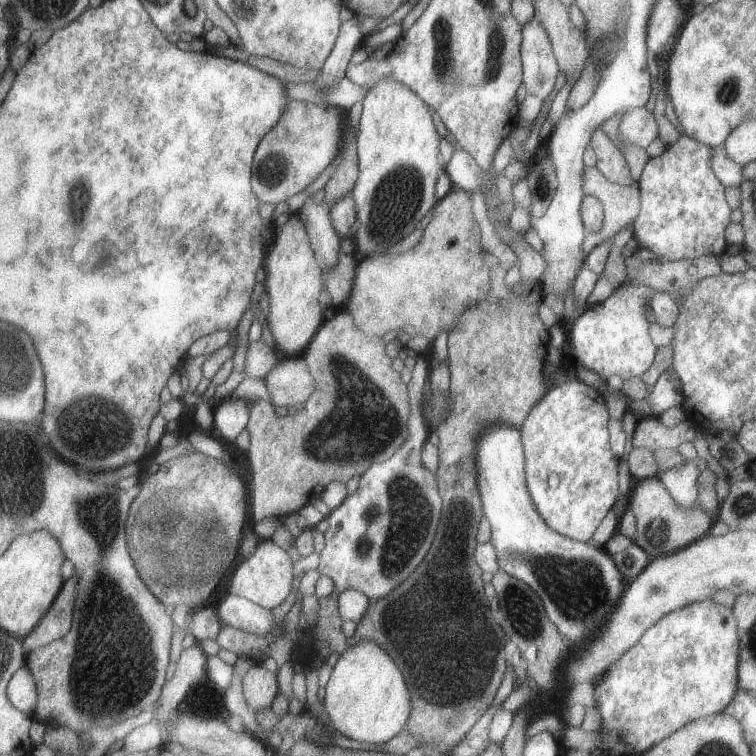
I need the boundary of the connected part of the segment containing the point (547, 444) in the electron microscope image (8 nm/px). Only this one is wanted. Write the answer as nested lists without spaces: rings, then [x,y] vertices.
[[[576,376],[564,386],[555,386],[540,400],[525,419],[522,430],[526,451],[527,487],[535,501],[536,510],[554,532],[582,542],[591,542],[594,532],[605,516],[612,512],[618,500],[618,463],[610,448],[608,422],[610,415],[606,400],[598,390],[586,385]]]

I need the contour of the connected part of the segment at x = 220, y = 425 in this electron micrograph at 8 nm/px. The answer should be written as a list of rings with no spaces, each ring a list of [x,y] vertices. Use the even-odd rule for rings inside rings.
[[[231,397],[214,410],[215,434],[223,442],[233,442],[250,424],[252,401]]]

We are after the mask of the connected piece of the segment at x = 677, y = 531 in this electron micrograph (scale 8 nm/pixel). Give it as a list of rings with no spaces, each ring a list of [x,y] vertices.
[[[658,476],[634,481],[628,494],[630,509],[637,520],[637,535],[634,542],[643,548],[651,559],[668,556],[710,533],[716,517],[704,512],[700,504],[692,508],[680,508]]]

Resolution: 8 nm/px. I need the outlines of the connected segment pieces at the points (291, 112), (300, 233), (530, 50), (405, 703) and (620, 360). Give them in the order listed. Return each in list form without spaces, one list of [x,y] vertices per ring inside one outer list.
[[[290,100],[278,126],[261,142],[253,168],[256,194],[262,202],[282,204],[310,188],[342,152],[346,138],[347,114],[334,105]]]
[[[300,214],[281,228],[273,246],[270,247],[266,264],[266,286],[270,296],[271,308],[268,321],[276,343],[288,357],[306,355],[312,341],[326,322],[324,306],[320,294],[325,283],[325,270],[317,258],[307,220]]]
[[[534,16],[523,25],[521,54],[524,61],[524,84],[528,92],[538,98],[552,98],[552,90],[559,66],[553,52],[550,36],[542,22]]]
[[[368,640],[344,652],[326,688],[326,710],[335,727],[353,740],[386,744],[408,727],[413,713],[410,686],[404,672],[379,642]]]
[[[638,280],[627,281],[624,285],[618,287],[618,290],[615,290],[612,296],[608,296],[604,302],[595,304],[589,310],[584,311],[580,318],[577,318],[573,324],[568,325],[567,340],[571,340],[574,344],[574,356],[577,365],[596,372],[605,382],[614,374],[623,381],[642,376],[652,366],[658,348],[650,336],[650,322],[648,322],[646,316],[650,300],[652,300],[654,294],[656,294],[654,288],[650,288],[650,286],[646,286]]]

